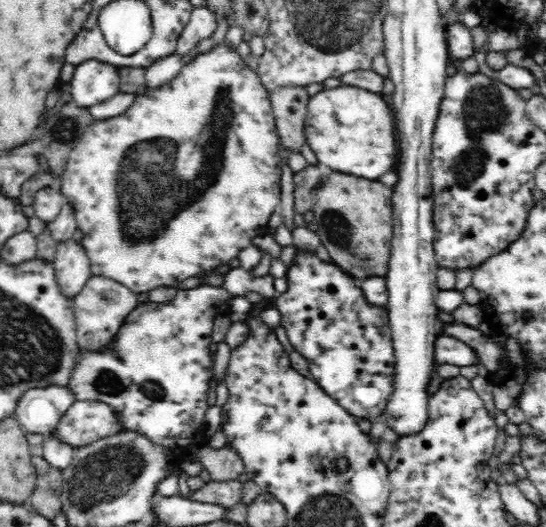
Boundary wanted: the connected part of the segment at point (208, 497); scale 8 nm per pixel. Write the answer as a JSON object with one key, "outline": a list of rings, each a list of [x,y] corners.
{"outline":[[[237,481],[231,482],[209,482],[205,487],[191,491],[188,499],[199,503],[213,503],[221,507],[230,508],[241,502],[243,485]]]}

